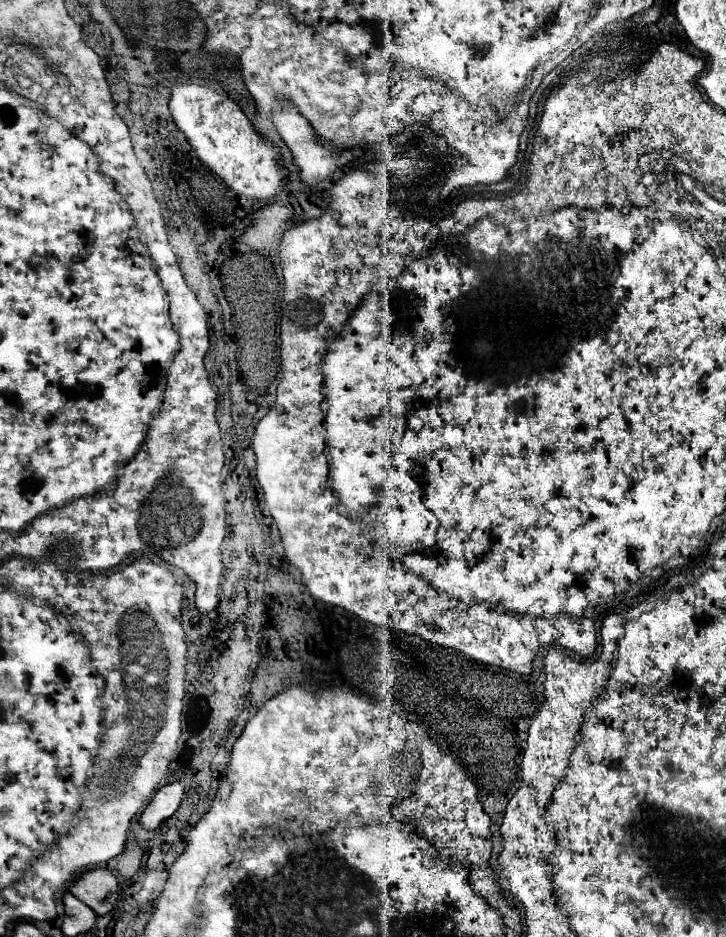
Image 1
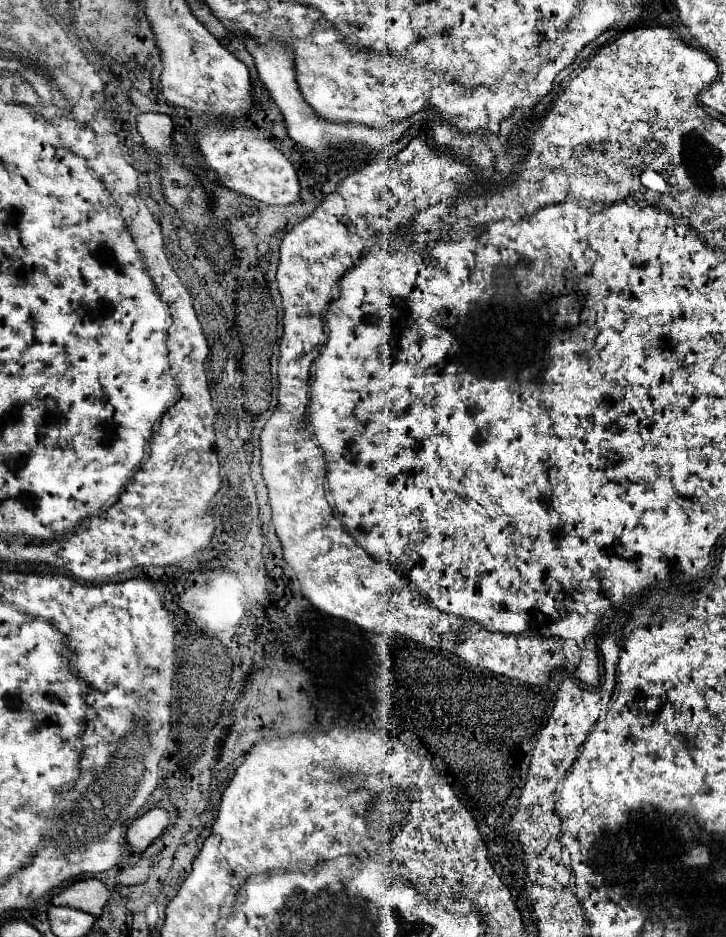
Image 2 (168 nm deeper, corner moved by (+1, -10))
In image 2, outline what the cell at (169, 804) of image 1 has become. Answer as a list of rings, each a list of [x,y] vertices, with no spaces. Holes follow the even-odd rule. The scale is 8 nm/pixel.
[[[151,809],[143,817],[135,819],[127,831],[127,843],[133,851],[143,851],[151,845],[155,837],[159,837],[169,825],[169,813],[165,809]]]

